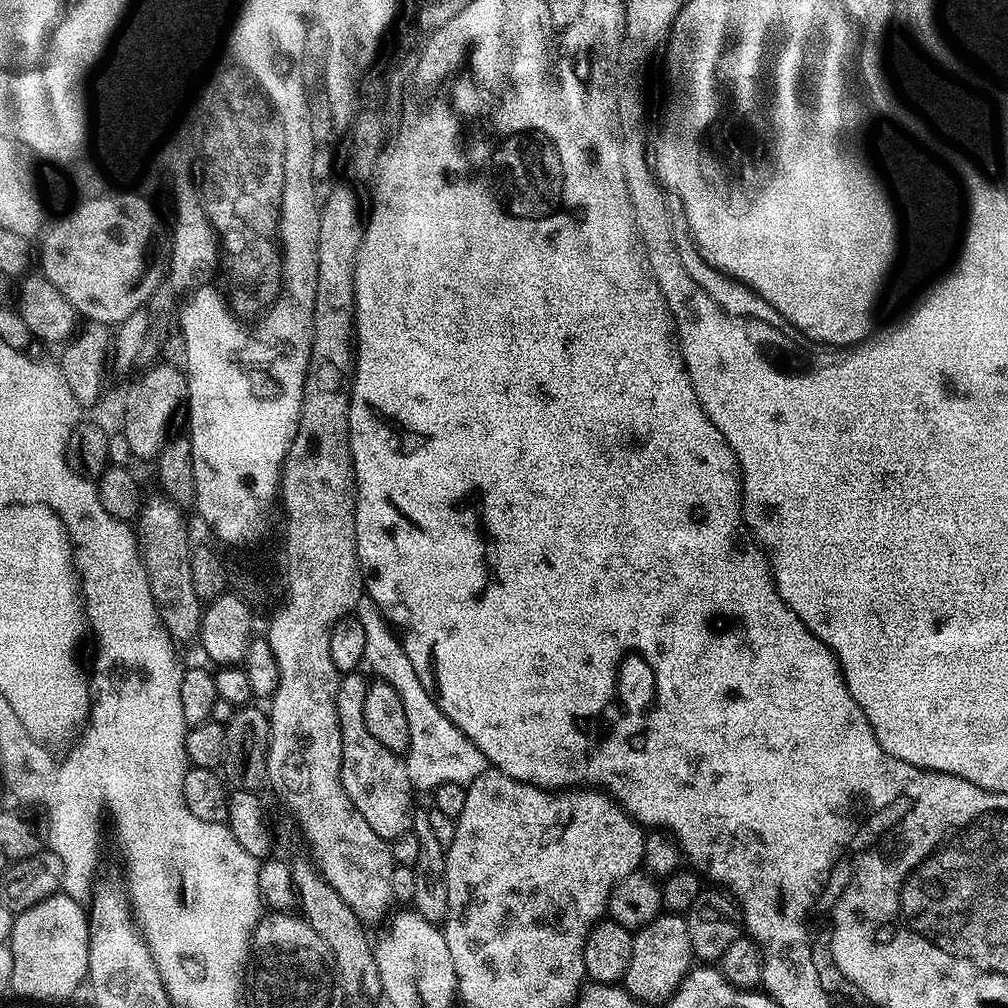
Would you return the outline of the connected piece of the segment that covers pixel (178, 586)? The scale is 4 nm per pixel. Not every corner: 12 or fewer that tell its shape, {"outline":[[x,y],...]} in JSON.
{"outline":[[165,499],[138,517],[140,556],[166,630],[195,641],[202,602],[188,532]]}

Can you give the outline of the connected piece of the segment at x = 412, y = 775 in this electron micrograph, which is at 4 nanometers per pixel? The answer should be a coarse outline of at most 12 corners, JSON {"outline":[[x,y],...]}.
{"outline":[[367,594],[364,664],[410,722],[413,789],[467,785],[488,759],[418,682],[401,637]]}

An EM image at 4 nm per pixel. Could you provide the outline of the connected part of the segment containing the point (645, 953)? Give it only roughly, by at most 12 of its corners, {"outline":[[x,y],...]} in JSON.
{"outline":[[661,914],[633,935],[622,986],[667,1005],[693,960],[687,919]]}

